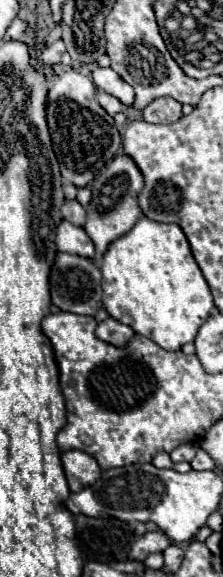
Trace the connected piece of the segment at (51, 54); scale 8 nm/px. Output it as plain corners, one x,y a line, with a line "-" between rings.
58,39
58,41
54,41
50,47
46,47
46,49
42,51
40,61
42,61
42,63
56,65
56,63
60,63
60,55
62,55
64,51
66,51
66,49
64,49
64,41

